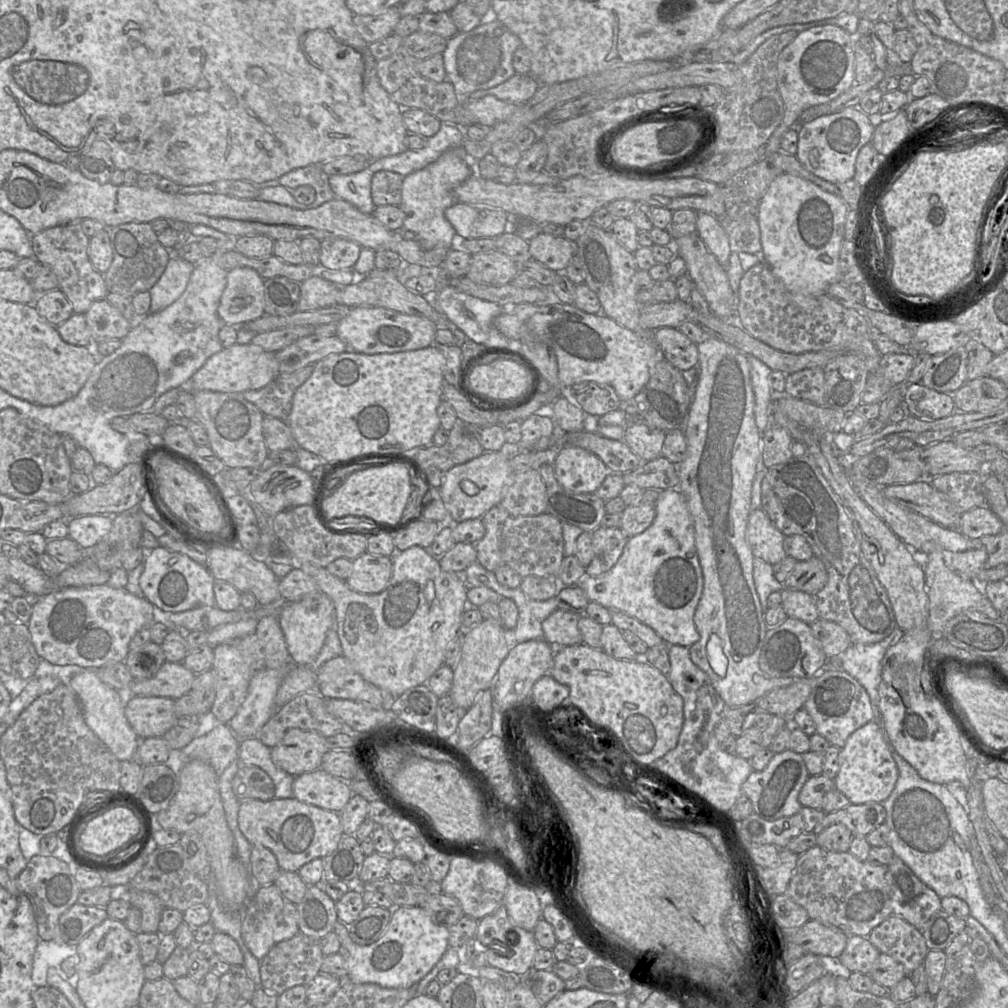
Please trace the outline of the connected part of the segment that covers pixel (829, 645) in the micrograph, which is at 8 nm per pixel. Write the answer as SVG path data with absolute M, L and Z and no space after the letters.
M818 618L810 627L828 658L838 657L852 644L845 629L835 622Z

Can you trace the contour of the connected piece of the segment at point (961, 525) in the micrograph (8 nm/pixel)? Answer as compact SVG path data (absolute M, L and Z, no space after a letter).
M988 506L975 507L963 512L957 524L957 529L970 539L999 534L1002 528L1002 521Z

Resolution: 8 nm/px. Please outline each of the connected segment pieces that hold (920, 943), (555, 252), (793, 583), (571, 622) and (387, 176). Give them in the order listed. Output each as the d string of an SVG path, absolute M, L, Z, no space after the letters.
M891 915L875 927L867 937L881 954L886 954L903 965L906 976L924 963L928 948L922 933L901 917Z
M541 232L529 241L531 258L555 272L565 272L575 255L575 242Z
M817 557L797 561L792 572L783 582L784 587L815 594L827 583L828 574L824 563Z
M556 609L543 622L544 639L553 647L566 647L583 643L578 628L580 614Z
M379 171L372 177L372 200L375 207L400 206L404 177L396 172Z

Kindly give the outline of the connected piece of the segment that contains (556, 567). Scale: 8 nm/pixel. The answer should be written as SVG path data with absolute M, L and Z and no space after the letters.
M498 504L480 519L485 534L475 544L477 563L491 572L499 566L508 565L522 578L533 575L557 580L564 558L562 522L558 518L546 512L540 515L512 516Z

